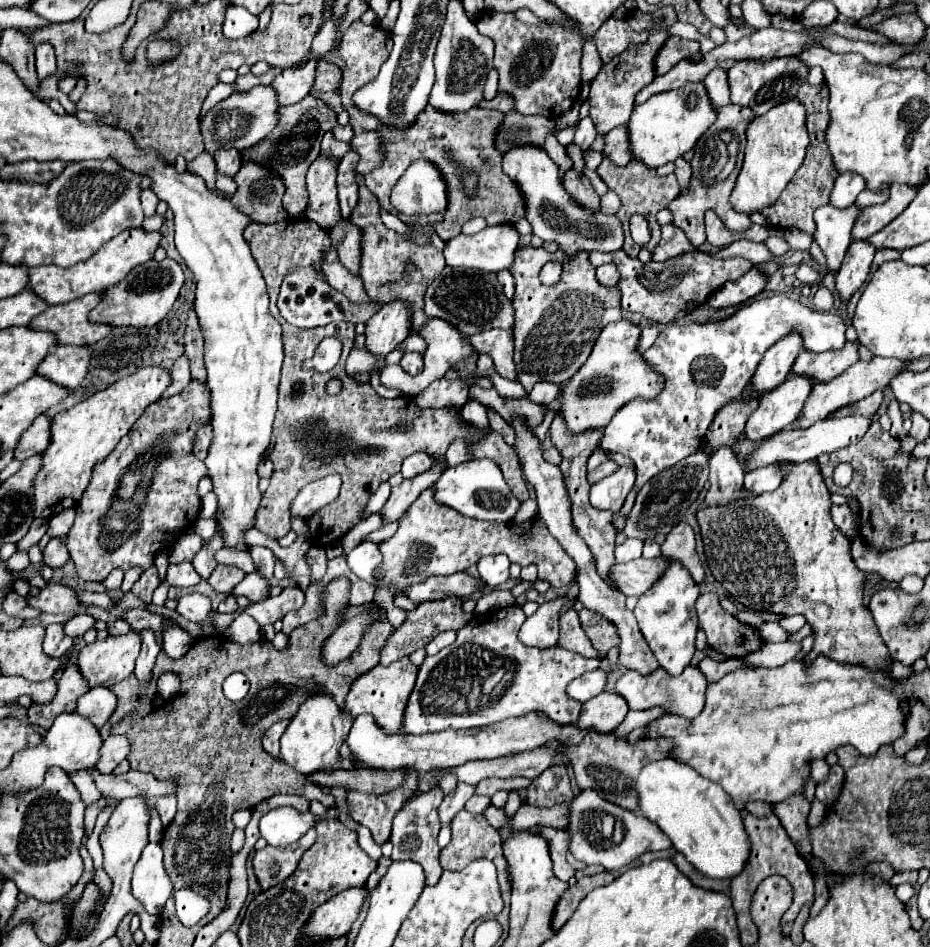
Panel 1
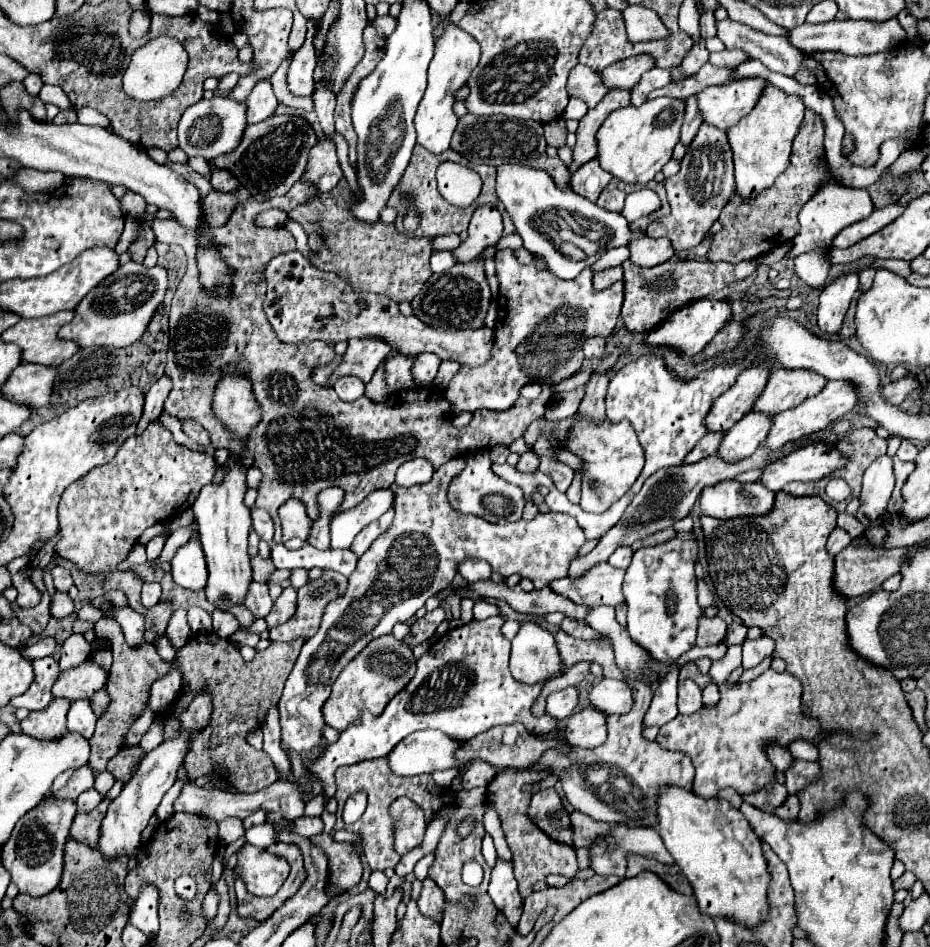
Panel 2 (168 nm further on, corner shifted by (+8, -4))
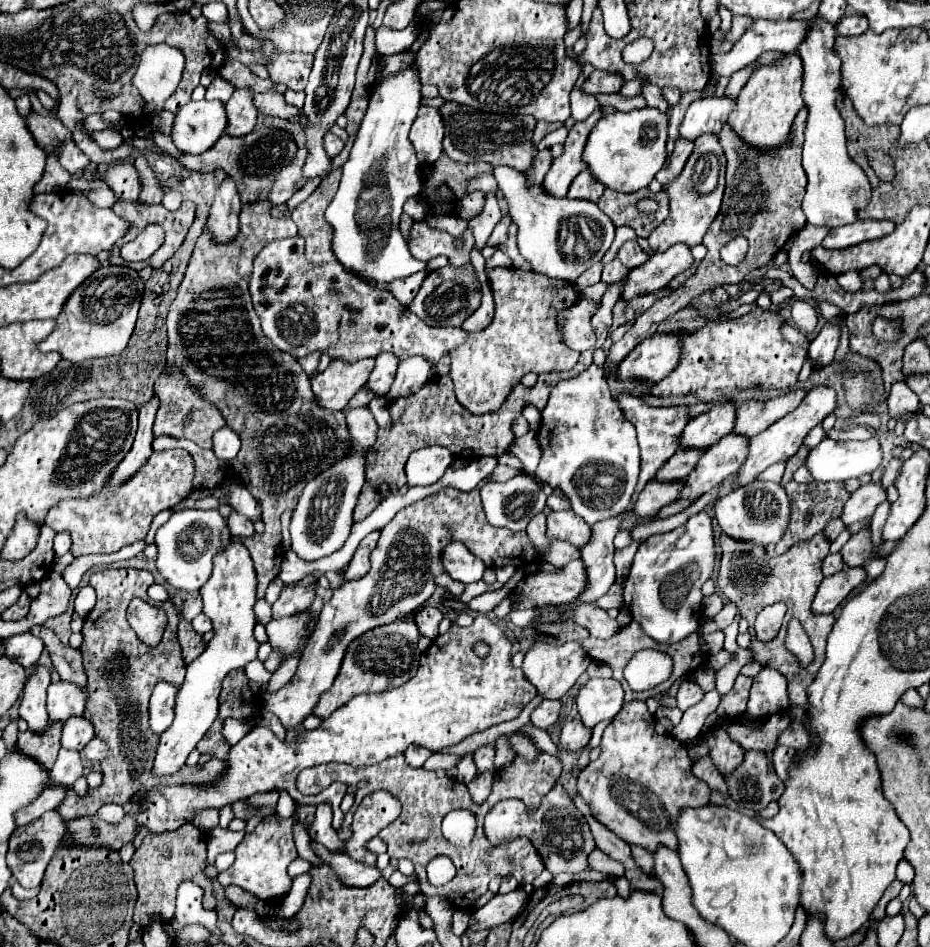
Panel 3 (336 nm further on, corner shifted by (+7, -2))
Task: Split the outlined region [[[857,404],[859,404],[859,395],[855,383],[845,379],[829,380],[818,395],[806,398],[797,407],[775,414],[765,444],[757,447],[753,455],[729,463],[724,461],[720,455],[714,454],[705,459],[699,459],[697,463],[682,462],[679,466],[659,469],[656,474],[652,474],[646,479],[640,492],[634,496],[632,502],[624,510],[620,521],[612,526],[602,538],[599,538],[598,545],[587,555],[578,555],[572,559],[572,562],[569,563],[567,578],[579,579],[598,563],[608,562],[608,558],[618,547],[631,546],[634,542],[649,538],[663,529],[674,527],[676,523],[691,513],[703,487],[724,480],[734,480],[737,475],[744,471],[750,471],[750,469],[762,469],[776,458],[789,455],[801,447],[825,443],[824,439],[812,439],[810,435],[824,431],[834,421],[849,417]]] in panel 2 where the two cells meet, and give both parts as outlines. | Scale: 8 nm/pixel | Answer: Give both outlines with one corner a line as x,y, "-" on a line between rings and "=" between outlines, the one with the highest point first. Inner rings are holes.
845,379
829,380
818,395
806,398
797,407
775,414
772,428
770,428
768,436
766,436
765,444
768,448
777,450
785,443
824,431
834,421
849,417
857,404
859,404
859,395
855,383
=
805,436
781,445
777,450
768,448
766,444
760,445
753,455
732,463
724,461
720,455
714,454
705,457
705,459
699,459
697,463
682,462
679,466
659,469
656,474
652,474
646,479
646,482
640,488
640,492
634,496
632,502
624,510
620,521
612,526
602,538
599,538
598,545
587,555
578,555
572,559
572,562
569,563
567,578
571,580
579,579
598,563
608,562
608,558
618,547
631,546
634,542
649,538
651,535
663,531
663,529
674,527
676,523
691,513
703,487
724,480
734,480
737,475
744,473
744,471
762,469
776,458
789,455
789,453
795,452
801,447
822,443
825,443
824,439
812,439
810,436

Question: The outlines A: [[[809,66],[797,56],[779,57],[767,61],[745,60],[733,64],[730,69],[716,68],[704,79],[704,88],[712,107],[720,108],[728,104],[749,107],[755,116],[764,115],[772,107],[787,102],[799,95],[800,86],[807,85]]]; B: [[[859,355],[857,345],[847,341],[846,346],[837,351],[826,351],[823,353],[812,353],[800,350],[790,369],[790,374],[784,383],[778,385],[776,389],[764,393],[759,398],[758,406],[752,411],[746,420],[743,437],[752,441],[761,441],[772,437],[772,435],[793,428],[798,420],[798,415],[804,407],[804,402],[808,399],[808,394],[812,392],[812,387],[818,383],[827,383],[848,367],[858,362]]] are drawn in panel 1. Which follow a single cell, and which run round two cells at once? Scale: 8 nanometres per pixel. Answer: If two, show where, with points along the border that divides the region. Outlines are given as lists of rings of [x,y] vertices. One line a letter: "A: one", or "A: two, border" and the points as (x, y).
A: two, border (727, 70), (726, 77), (730, 103)
B: two, border (789, 376), (791, 374), (803, 375), (815, 383)

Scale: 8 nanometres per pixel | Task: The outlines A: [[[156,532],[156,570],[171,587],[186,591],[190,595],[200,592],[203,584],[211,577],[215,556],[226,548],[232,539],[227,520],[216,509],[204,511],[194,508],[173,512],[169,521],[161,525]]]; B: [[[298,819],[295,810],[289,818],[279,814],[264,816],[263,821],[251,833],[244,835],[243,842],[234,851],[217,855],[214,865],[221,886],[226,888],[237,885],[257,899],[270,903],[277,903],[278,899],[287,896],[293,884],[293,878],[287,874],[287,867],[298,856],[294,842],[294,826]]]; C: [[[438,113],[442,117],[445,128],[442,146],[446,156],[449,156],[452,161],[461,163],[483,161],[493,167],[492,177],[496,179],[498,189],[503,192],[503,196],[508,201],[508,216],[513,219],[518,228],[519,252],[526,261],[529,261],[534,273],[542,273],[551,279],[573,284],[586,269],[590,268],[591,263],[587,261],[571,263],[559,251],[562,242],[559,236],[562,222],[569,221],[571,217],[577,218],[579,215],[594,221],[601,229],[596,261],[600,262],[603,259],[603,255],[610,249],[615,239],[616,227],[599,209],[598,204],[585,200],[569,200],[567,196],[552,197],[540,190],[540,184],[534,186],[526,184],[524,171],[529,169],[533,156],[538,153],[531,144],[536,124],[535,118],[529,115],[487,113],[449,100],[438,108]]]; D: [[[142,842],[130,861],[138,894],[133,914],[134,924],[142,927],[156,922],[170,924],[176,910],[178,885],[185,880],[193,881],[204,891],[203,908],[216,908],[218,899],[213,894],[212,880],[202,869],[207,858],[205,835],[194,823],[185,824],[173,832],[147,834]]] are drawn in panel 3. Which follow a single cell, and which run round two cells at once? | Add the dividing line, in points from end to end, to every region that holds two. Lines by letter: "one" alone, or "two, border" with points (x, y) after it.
A: one
B: two, border (234, 851), (235, 857), (233, 862), (218, 873)
C: two, border (493, 167), (506, 165), (523, 172)
D: one

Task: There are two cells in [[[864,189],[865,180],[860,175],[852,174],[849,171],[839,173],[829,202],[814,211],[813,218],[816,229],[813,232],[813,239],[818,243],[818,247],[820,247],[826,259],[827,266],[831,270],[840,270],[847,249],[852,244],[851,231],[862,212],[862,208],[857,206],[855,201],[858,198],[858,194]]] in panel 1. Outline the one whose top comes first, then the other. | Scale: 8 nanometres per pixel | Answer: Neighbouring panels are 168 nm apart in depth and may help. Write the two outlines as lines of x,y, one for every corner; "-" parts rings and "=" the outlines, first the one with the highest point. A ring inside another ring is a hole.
849,171
838,174
829,203
838,209
853,206
858,194
865,189
865,180
860,175
=
826,203
814,211
816,229
813,239
818,243
828,268
839,271
848,247
852,244
852,228
859,219
862,208
853,204
846,209
838,209

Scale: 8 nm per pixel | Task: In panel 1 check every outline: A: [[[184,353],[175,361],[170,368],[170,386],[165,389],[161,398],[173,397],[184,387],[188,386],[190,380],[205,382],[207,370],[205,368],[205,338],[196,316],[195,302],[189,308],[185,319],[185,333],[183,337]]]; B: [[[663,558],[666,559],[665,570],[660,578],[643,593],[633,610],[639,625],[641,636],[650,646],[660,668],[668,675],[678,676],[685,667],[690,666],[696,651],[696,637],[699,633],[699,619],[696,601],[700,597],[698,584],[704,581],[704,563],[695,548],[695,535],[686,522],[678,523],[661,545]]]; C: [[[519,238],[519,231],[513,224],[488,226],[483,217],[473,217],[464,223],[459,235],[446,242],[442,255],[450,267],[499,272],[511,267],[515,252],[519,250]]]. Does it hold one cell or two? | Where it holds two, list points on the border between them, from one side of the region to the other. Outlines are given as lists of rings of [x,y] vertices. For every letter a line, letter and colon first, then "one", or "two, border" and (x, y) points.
A: two, border (183, 353), (189, 365), (191, 379)
B: two, border (666, 561), (669, 558), (675, 558), (691, 574), (691, 578), (697, 584)
C: two, border (488, 226), (474, 234), (460, 232)

